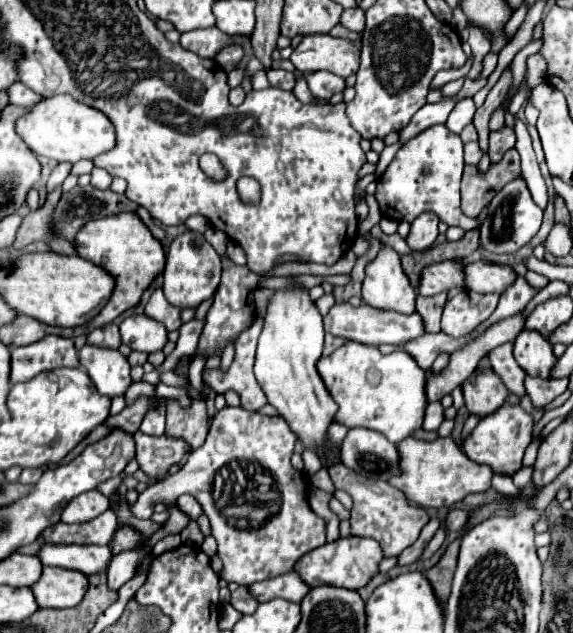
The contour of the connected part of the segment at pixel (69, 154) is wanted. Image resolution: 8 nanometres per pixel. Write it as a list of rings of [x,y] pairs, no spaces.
[[[56,94],[32,106],[16,120],[16,134],[38,156],[72,164],[84,158],[94,160],[96,154],[108,152],[116,144],[116,132],[112,130],[112,122],[108,122],[108,118],[100,110],[86,106],[68,94]]]

